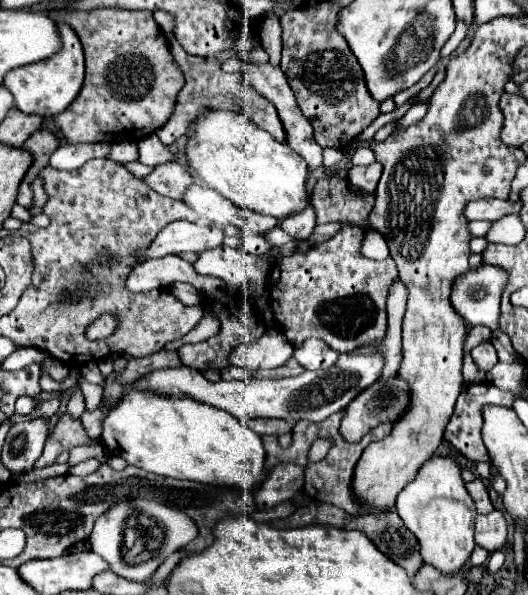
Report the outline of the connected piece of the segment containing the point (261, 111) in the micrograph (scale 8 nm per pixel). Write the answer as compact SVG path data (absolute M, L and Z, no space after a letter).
M167 32L167 40L169 40L169 50L171 50L173 60L177 62L177 66L185 74L185 86L179 92L177 104L175 104L175 108L171 112L171 118L167 120L165 126L161 126L155 132L163 144L173 144L179 136L187 134L187 128L193 122L193 118L199 116L201 112L209 110L209 108L221 108L221 110L241 112L249 120L253 120L253 124L257 124L259 128L267 130L277 140L283 140L285 142L285 130L283 130L283 126L279 122L279 116L277 116L275 106L265 96L261 96L259 92L255 92L255 88L247 82L247 78L243 74L227 74L227 72L223 72L221 70L221 64L215 58L199 58L199 56L187 54L177 44L177 40L175 40L175 36L171 32Z

